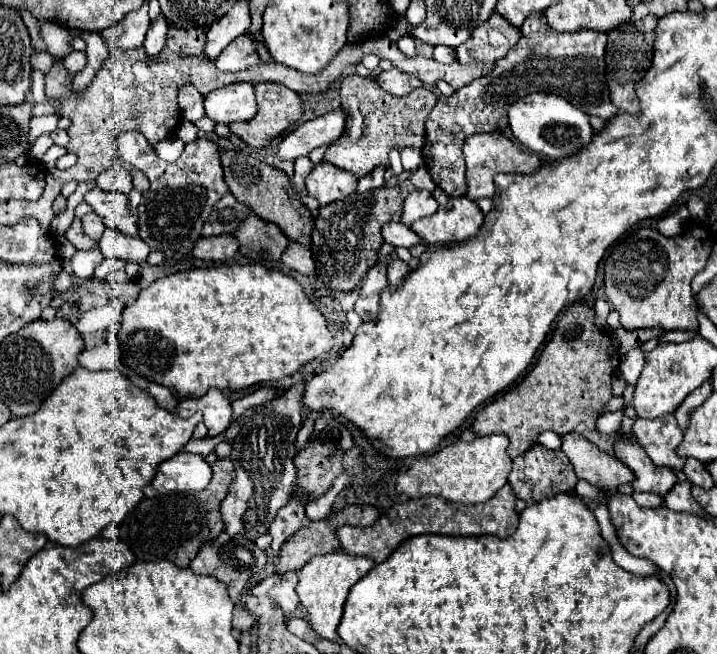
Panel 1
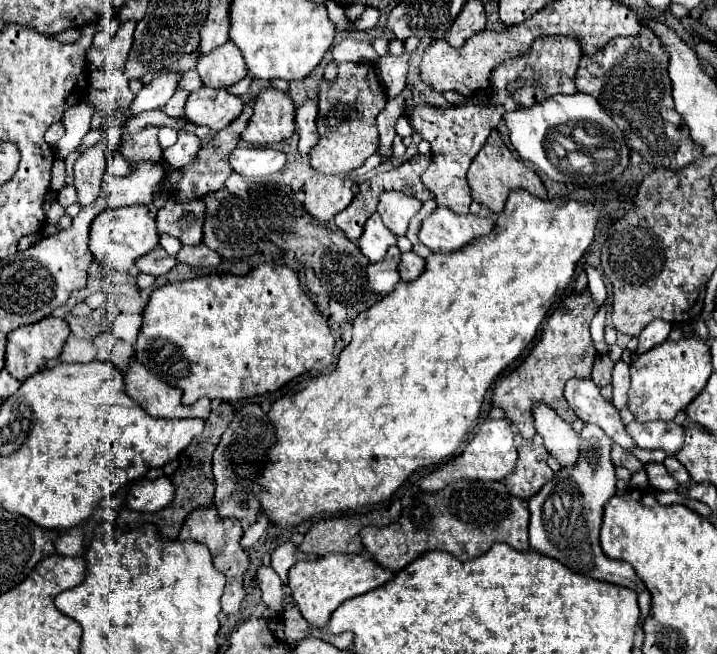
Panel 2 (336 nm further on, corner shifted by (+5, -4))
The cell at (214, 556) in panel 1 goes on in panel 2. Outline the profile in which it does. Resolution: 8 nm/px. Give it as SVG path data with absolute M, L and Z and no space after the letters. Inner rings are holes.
M202 507L202 509L194 509L192 513L186 515L184 525L180 529L180 541L192 539L198 543L208 545L212 559L214 559L214 567L226 575L226 587L224 587L224 595L222 595L222 611L224 613L236 613L240 609L240 603L246 595L244 591L244 583L242 583L242 575L250 565L248 555L244 553L244 549L240 547L240 537L242 537L242 527L240 521L236 519L228 519L228 517L220 517L216 513L214 507Z

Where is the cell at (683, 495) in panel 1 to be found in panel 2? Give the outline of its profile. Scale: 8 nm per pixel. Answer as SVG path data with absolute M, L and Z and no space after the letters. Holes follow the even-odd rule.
M646 463L646 473L648 473L648 481L652 487L656 487L660 491L678 489L678 483L674 481L672 475L668 475L668 471L664 469L662 463Z

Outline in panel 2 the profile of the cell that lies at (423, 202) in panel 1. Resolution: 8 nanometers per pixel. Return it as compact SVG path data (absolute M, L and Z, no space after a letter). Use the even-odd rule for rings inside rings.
M384 191L378 201L378 215L394 235L406 235L408 221L420 211L422 203L402 191Z

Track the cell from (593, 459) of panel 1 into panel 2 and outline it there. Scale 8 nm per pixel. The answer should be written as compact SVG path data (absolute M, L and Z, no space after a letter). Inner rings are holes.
M536 403L532 407L532 415L534 415L534 427L544 437L544 447L548 449L548 453L556 457L562 467L574 465L578 457L580 439L578 433L574 433L574 429L570 427L570 423L560 419L556 411L552 411L544 403Z

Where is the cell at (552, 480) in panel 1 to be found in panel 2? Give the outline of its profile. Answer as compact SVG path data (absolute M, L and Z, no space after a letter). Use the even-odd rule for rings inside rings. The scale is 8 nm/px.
M520 447L518 463L514 471L504 479L508 491L516 493L516 497L530 499L532 493L538 493L546 481L552 479L554 471L546 463L546 449L544 447L528 447L528 451Z

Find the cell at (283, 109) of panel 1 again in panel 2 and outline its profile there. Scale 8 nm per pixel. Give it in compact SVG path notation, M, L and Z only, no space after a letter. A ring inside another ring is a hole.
M264 89L256 97L254 115L242 133L242 139L256 147L266 147L290 139L296 131L294 103L278 89Z

